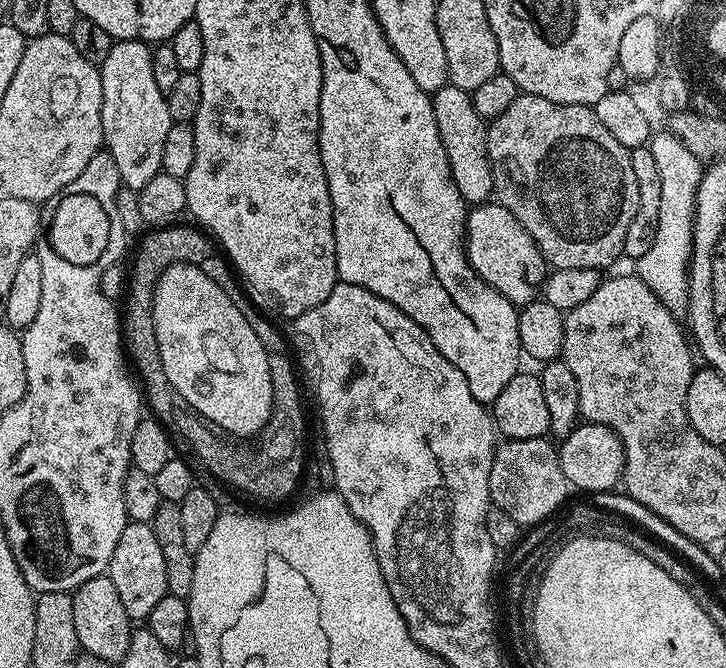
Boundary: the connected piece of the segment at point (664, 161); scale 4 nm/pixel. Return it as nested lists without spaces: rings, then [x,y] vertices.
[[[671,130],[657,131],[651,137],[650,147],[654,154],[654,163],[658,165],[658,178],[662,178],[662,202],[658,210],[658,234],[654,234],[654,246],[650,246],[647,254],[642,254],[642,258],[635,261],[634,272],[639,276],[654,294],[670,311],[680,314],[688,307],[688,265],[692,263],[692,227],[696,217],[696,195],[700,179],[704,176],[705,165],[682,142],[672,133]]]

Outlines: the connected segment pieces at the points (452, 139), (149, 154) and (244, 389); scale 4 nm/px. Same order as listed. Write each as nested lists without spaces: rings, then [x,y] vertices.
[[[443,84],[436,92],[431,93],[434,106],[434,122],[438,122],[438,134],[442,138],[442,146],[446,146],[446,158],[450,162],[450,174],[454,178],[454,186],[458,186],[458,194],[462,194],[465,205],[486,204],[493,199],[492,167],[488,157],[488,124],[474,110],[471,92],[462,90],[453,84]]]
[[[118,40],[106,62],[98,65],[102,78],[103,147],[118,166],[121,185],[139,190],[162,170],[162,146],[173,124],[168,97],[154,82],[152,48],[143,40]]]
[[[172,264],[158,276],[153,290],[153,320],[162,370],[171,391],[180,395],[188,408],[198,410],[209,425],[230,430],[235,436],[255,436],[272,416],[275,402],[272,359],[266,354],[256,327],[248,320],[248,312],[240,309],[228,297],[227,290],[212,279],[216,278],[194,264]]]

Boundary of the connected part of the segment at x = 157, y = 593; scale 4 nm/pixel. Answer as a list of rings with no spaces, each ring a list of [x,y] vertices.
[[[128,523],[126,530],[122,530],[122,538],[118,538],[118,546],[114,549],[114,558],[110,558],[106,574],[118,589],[118,598],[122,598],[122,606],[126,606],[129,620],[147,621],[150,610],[154,610],[154,606],[169,595],[166,562],[162,559],[162,549],[158,546],[158,538],[154,538],[151,523]]]

